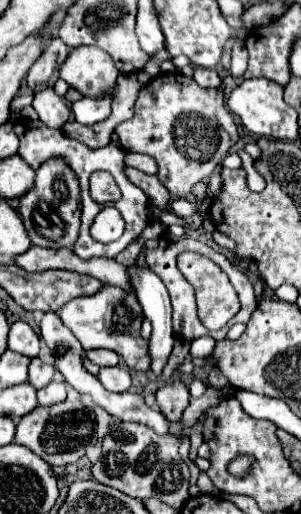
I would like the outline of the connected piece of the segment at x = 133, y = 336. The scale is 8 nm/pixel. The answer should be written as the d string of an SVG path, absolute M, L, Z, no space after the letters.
M103 285L101 291L87 297L71 299L61 311L61 321L73 331L85 351L89 349L113 349L123 357L123 363L141 373L151 371L151 355L149 355L149 341L141 337L141 323L143 323L143 309L137 301L133 287L121 289L115 285Z

